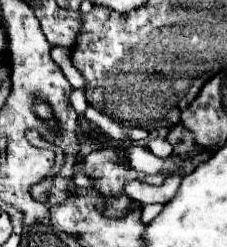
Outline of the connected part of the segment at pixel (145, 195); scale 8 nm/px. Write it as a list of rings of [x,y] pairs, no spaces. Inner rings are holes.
[[[178,176],[166,178],[162,186],[148,186],[146,182],[132,180],[126,184],[126,192],[140,204],[166,204],[176,194],[178,186],[180,186]]]

